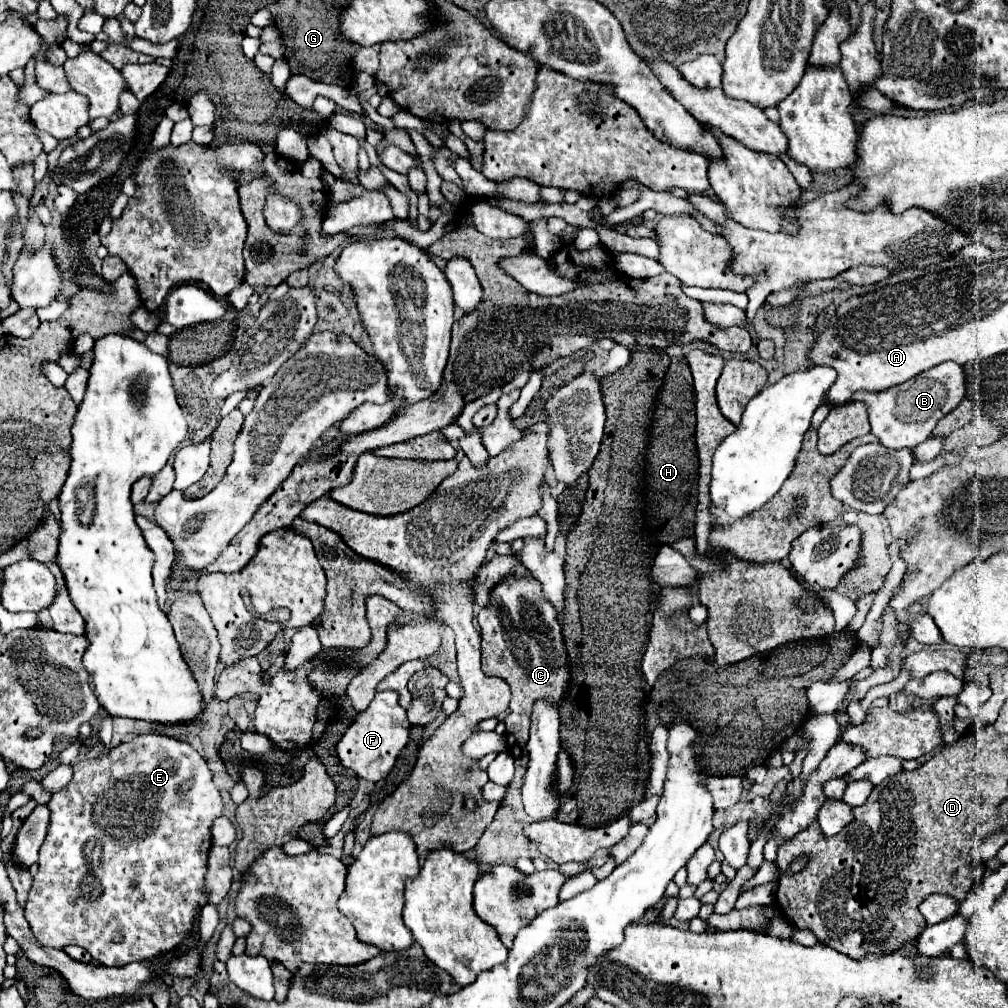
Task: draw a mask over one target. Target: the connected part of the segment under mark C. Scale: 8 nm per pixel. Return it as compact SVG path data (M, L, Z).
M512 574L494 586L492 602L478 612L478 624L482 628L482 672L504 678L512 690L512 712L504 720L508 750L516 764L526 766L526 742L534 700L550 698L558 704L570 680L558 618L554 616L554 608L546 604L534 578L518 578Z

